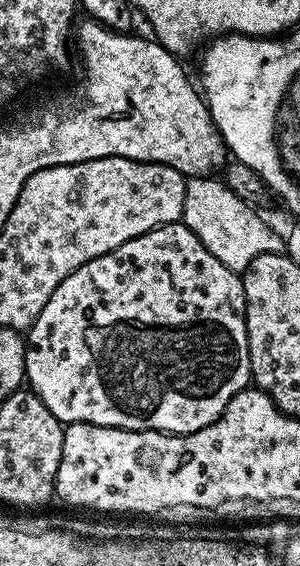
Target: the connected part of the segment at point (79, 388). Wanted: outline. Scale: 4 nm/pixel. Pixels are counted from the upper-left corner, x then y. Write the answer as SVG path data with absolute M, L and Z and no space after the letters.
M184 222L164 224L131 242L123 242L115 250L79 266L47 298L47 306L39 310L39 318L27 329L25 341L25 379L28 387L55 414L62 425L94 424L104 428L126 428L129 432L167 432L175 436L186 436L189 432L203 430L215 423L223 414L227 402L239 394L250 383L249 343L245 325L245 291L241 285L241 276L231 271Z

